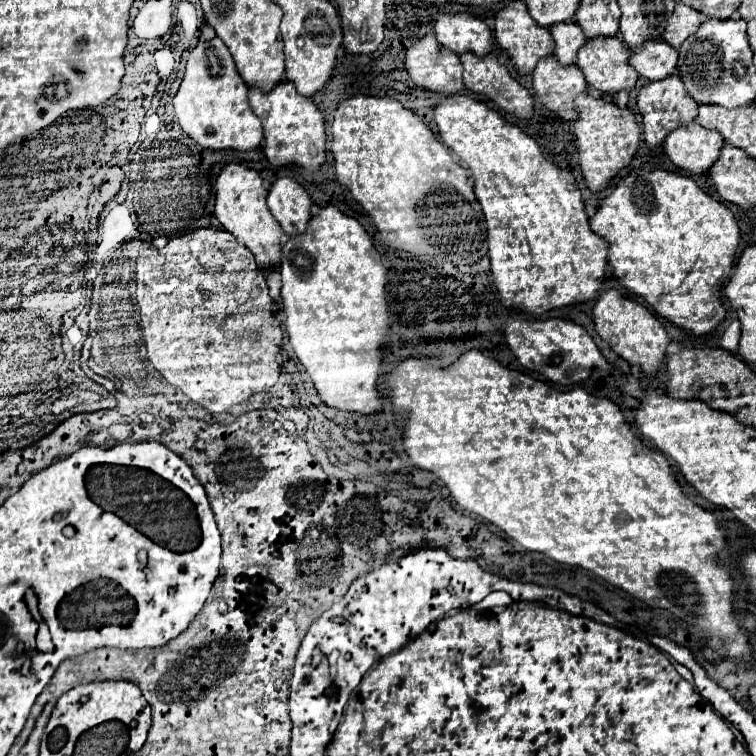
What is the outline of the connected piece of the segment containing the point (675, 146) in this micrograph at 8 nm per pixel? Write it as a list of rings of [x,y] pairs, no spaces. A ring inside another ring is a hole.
[[[690,121],[678,125],[672,133],[668,133],[662,147],[676,167],[698,175],[706,173],[712,167],[712,163],[720,155],[722,145],[724,139],[720,137],[720,133],[704,129],[696,121]]]

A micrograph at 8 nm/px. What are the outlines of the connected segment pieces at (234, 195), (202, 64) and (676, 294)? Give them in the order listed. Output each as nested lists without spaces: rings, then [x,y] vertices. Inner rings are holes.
[[[228,163],[216,177],[216,205],[214,215],[226,231],[230,231],[240,243],[244,243],[256,257],[260,269],[268,269],[280,263],[280,243],[284,241],[284,231],[278,221],[272,217],[266,195],[268,191],[262,185],[260,175],[246,167],[244,163]]]
[[[220,37],[198,43],[190,51],[184,79],[174,97],[174,109],[184,133],[206,149],[248,151],[262,141],[262,123],[248,103],[248,87],[236,71],[230,49],[226,49]]]
[[[634,169],[620,177],[612,187],[612,193],[604,197],[596,213],[590,217],[590,227],[596,235],[608,241],[608,263],[614,275],[634,295],[644,297],[664,319],[694,335],[704,335],[726,317],[720,289],[730,277],[734,253],[740,243],[740,229],[732,211],[724,203],[706,195],[690,177],[664,169]]]

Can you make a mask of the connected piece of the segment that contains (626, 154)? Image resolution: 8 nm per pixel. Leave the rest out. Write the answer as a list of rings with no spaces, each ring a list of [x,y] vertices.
[[[582,93],[576,95],[574,105],[578,111],[578,119],[574,119],[574,135],[578,145],[580,169],[588,189],[602,191],[610,183],[610,179],[632,161],[640,143],[640,125],[630,109],[622,109],[614,101],[608,101],[604,97]]]

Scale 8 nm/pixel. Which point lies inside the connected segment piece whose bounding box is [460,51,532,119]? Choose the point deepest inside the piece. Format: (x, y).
(484, 75)

